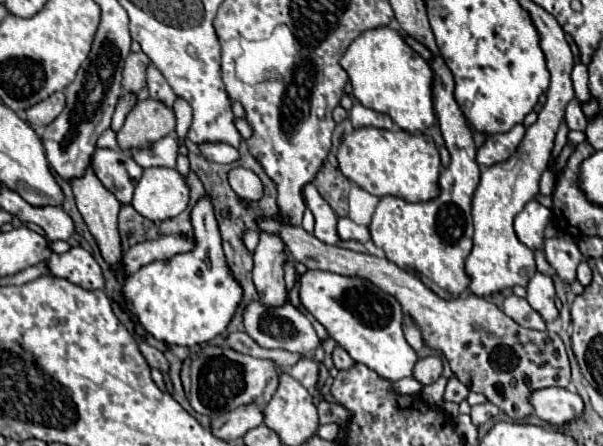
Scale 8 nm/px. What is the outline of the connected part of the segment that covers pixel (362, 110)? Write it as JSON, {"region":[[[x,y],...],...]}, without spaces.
{"region":[[[356,103],[350,111],[350,121],[354,127],[380,127],[380,129],[390,129],[396,131],[398,125],[384,113],[378,113],[374,109],[368,109],[360,103]]]}

